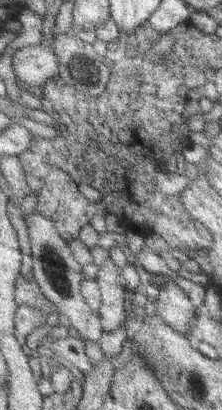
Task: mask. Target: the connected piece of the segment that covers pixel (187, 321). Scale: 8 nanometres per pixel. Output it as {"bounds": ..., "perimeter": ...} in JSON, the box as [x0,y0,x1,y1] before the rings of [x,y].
{"bounds":[154,280,197,336],"perimeter":[[[173,280],[159,290],[154,302],[155,312],[160,315],[174,330],[189,336],[197,306],[188,298],[186,291]]]}

